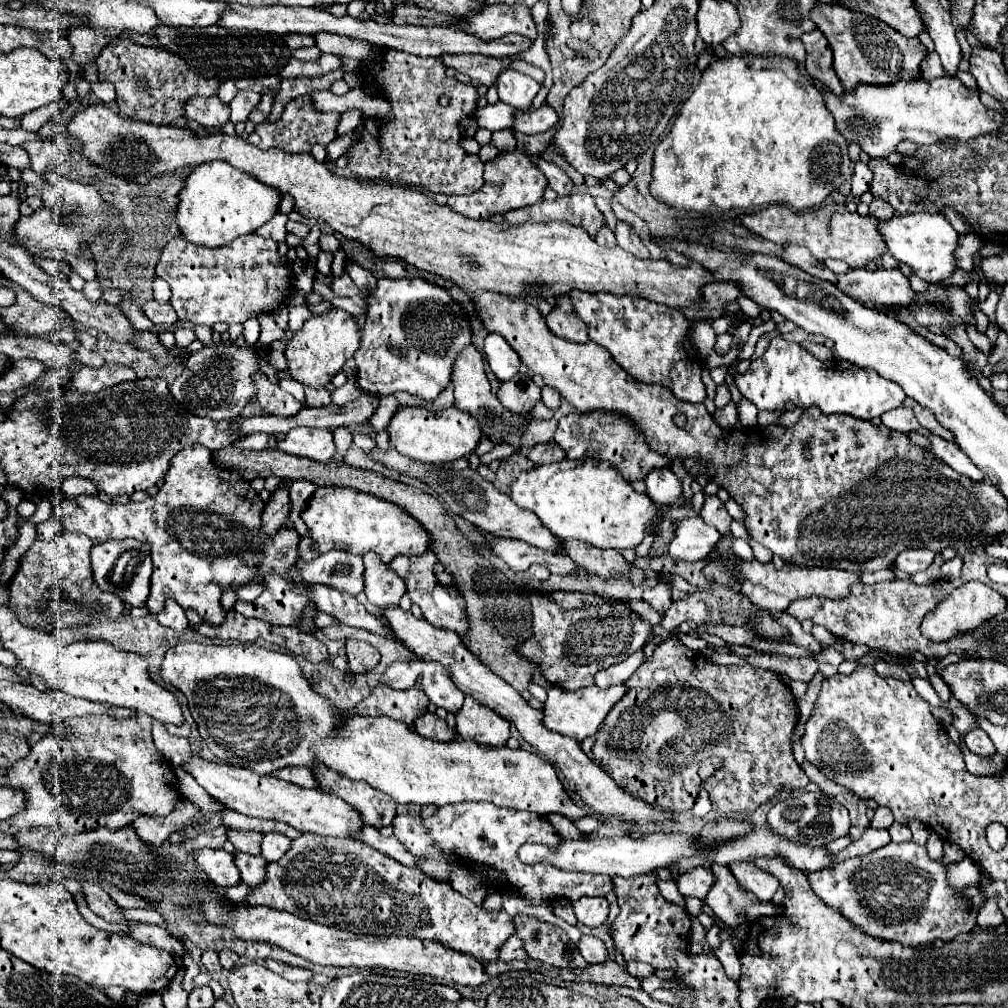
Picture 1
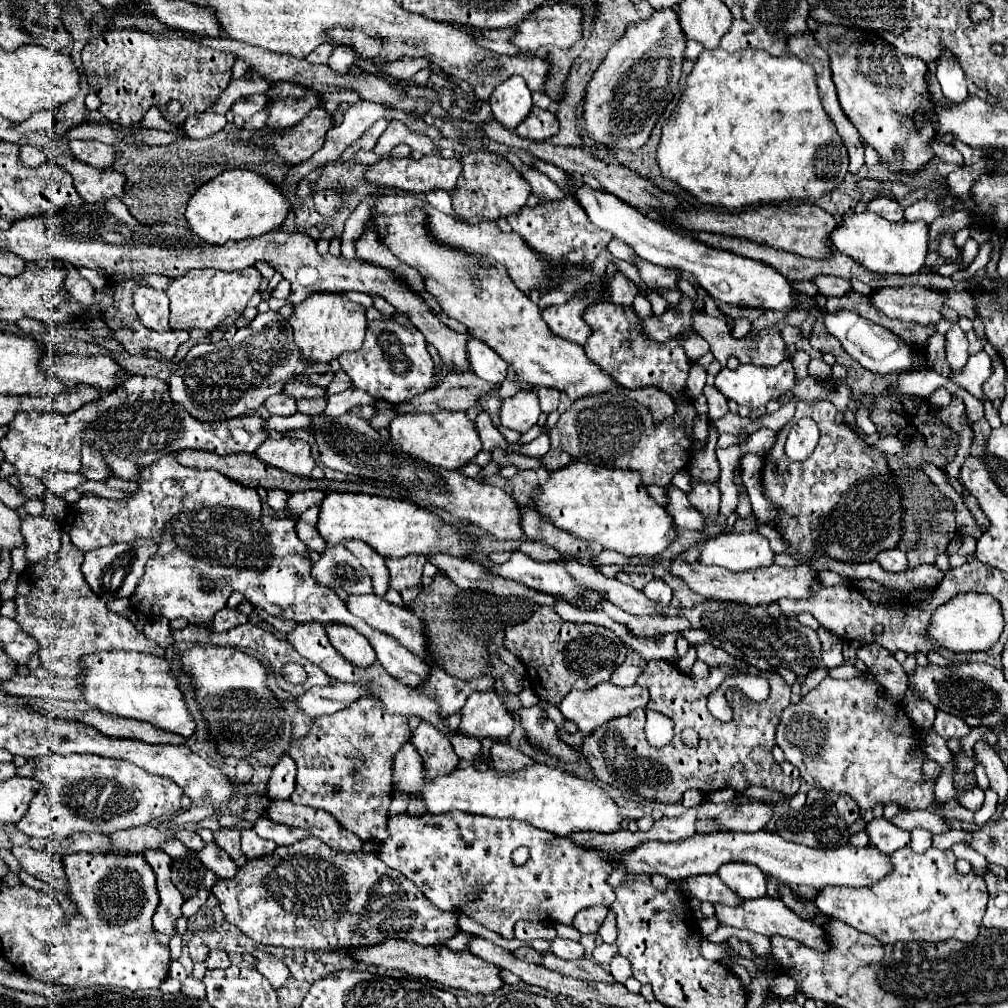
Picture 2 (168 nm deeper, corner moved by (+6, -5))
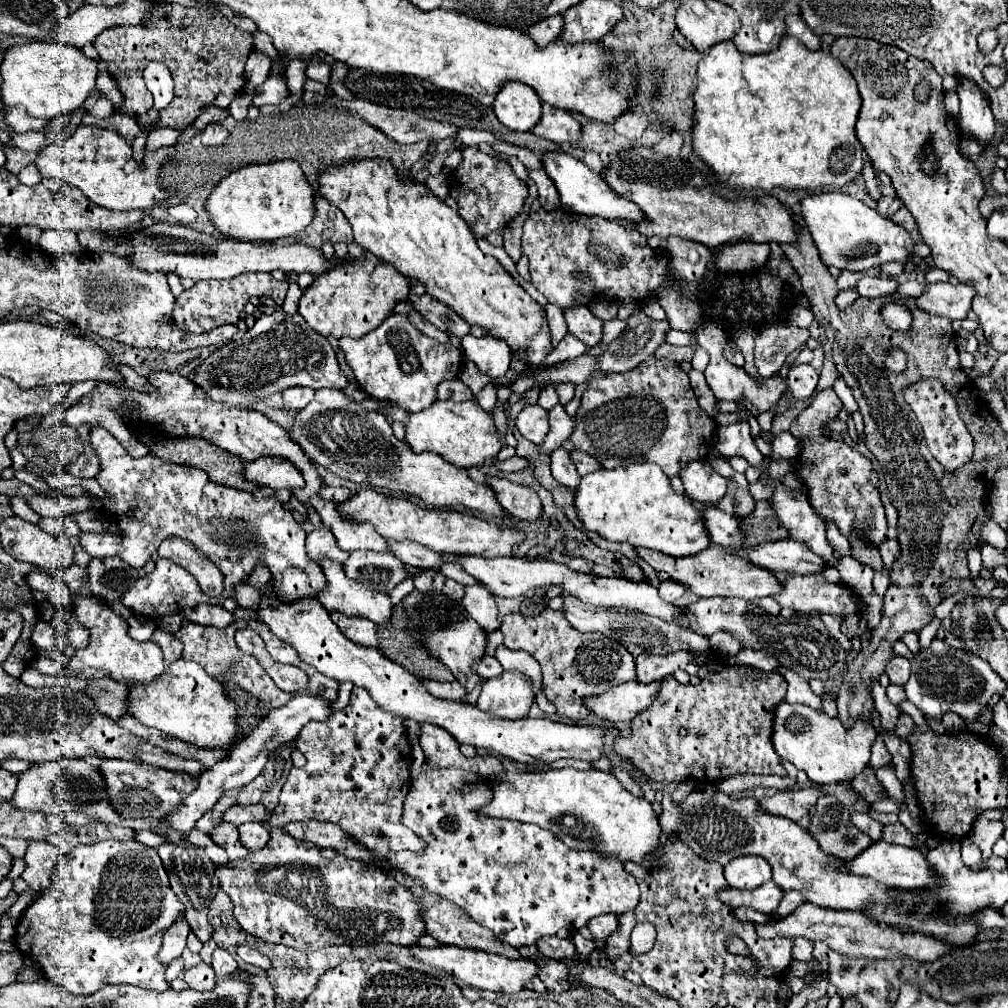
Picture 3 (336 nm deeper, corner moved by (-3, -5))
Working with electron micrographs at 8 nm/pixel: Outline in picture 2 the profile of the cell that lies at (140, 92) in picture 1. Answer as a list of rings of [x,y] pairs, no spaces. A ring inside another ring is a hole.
[[[113,30],[101,32],[83,48],[83,72],[101,98],[99,112],[121,126],[139,124],[153,104],[159,104],[165,112],[169,100],[181,102],[181,112],[171,116],[177,126],[183,124],[187,114],[209,110],[229,86],[233,62],[233,56],[203,48],[181,34],[153,36],[137,30]]]

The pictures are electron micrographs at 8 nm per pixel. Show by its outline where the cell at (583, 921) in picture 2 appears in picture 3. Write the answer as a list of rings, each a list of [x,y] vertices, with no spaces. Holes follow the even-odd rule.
[[[602,914],[598,918],[592,918],[588,922],[588,930],[592,932],[594,940],[606,940],[614,930],[618,928],[618,918],[614,918],[614,914]]]

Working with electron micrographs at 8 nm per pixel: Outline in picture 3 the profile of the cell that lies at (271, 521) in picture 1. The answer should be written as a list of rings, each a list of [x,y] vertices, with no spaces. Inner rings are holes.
[[[324,488],[322,490],[322,498],[328,498],[328,500],[334,500],[338,504],[346,502],[354,492],[348,490],[348,488]]]

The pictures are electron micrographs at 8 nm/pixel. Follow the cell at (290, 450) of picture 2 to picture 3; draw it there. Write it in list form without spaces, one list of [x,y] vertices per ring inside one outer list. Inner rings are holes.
[[[258,458],[244,466],[244,478],[258,488],[288,488],[294,490],[302,486],[302,474],[290,466],[284,458]]]

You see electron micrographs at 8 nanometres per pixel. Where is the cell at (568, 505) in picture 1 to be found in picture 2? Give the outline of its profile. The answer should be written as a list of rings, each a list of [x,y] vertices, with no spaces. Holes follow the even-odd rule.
[[[577,460],[549,474],[549,480],[541,484],[539,490],[533,494],[533,508],[545,522],[551,522],[555,528],[569,532],[585,542],[597,542],[605,550],[615,550],[623,556],[657,556],[671,544],[671,530],[675,532],[671,516],[647,494],[645,486],[641,486],[641,476],[637,472],[603,468]]]

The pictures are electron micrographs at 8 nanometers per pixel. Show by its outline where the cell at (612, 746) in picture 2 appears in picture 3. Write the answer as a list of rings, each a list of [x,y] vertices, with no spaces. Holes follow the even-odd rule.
[[[726,670],[726,674],[716,674],[716,676],[704,678],[698,686],[692,686],[692,684],[686,684],[684,686],[680,682],[674,682],[674,678],[664,678],[662,680],[662,688],[658,692],[658,698],[642,714],[638,714],[632,720],[632,726],[630,726],[632,728],[632,736],[618,738],[616,740],[616,752],[620,756],[628,758],[646,776],[650,776],[656,782],[664,782],[664,784],[670,784],[670,782],[676,782],[678,784],[682,780],[694,780],[700,788],[708,788],[708,786],[718,786],[724,778],[730,778],[734,774],[778,774],[778,776],[786,776],[786,770],[780,764],[778,754],[774,754],[774,748],[770,746],[770,718],[774,718],[774,706],[784,700],[788,684],[786,684],[786,680],[778,672],[762,672],[762,678],[758,678],[758,680],[750,680],[750,676],[746,676],[744,672],[746,670]],[[682,726],[688,728],[688,736],[680,736],[680,728]]]

